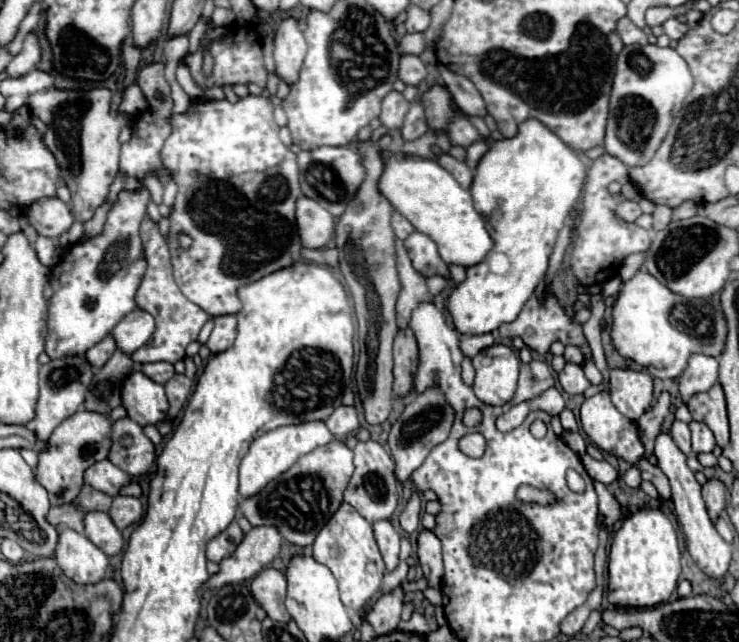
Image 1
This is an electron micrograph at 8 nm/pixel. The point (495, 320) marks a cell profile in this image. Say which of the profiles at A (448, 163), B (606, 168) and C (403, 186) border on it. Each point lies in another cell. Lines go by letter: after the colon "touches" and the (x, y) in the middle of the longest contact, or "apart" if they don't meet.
A: touches (472, 179)
B: touches (581, 194)
C: touches (473, 203)

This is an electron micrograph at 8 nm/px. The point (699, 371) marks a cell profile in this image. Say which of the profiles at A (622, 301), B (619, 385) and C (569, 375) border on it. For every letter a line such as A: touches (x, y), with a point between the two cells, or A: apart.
A: touches (693, 355)
B: apart
C: apart

